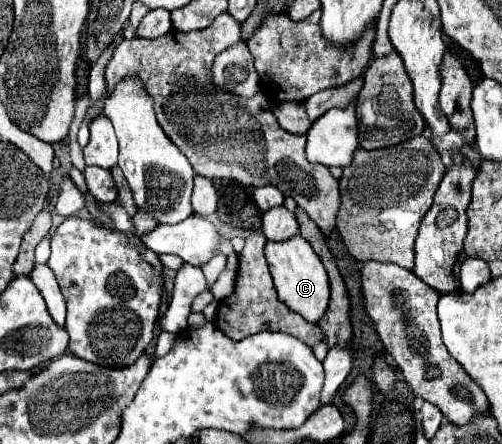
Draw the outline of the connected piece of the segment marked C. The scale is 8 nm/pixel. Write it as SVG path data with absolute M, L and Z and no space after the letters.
M293 236L285 242L267 242L265 244L265 258L275 282L275 290L279 298L293 310L299 312L307 322L319 322L323 310L327 310L329 302L329 282L323 264L319 262L317 254L311 250L311 244L301 236Z

